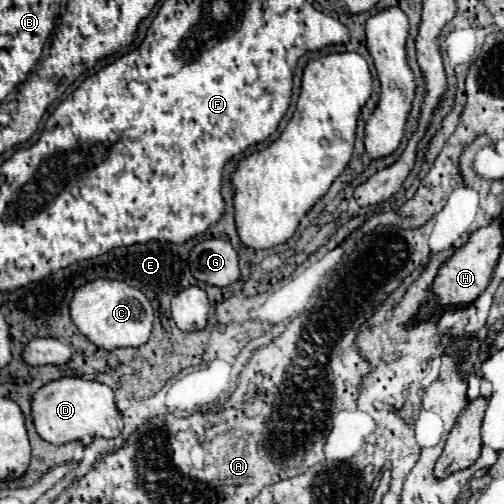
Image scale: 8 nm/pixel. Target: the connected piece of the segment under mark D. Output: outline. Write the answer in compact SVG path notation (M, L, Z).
M60 378L42 386L34 394L32 416L36 432L50 444L68 444L74 440L82 440L84 436L116 438L124 428L112 388L82 378Z

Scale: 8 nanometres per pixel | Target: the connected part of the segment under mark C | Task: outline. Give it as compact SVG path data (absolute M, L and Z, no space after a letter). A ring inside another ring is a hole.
M98 278L78 288L70 302L70 316L76 328L92 344L104 350L144 346L150 340L150 332L154 328L154 310L150 300L138 288L132 288L120 280Z

